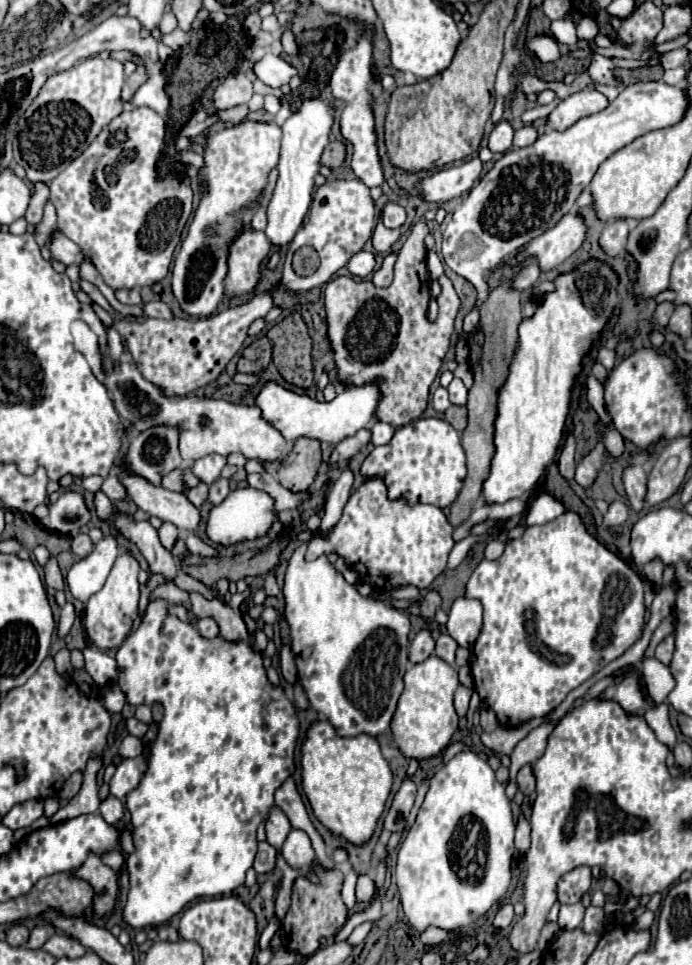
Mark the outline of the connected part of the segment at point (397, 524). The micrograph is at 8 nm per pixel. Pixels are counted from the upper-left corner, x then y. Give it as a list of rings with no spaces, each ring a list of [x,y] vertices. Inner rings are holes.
[[[380,479],[362,483],[348,499],[342,519],[328,537],[316,537],[318,533],[300,533],[300,541],[308,543],[308,561],[322,553],[336,551],[358,571],[378,593],[390,591],[400,585],[416,585],[428,589],[430,583],[446,569],[448,553],[454,547],[452,525],[446,515],[434,505],[406,505],[406,501],[390,501],[386,485]]]

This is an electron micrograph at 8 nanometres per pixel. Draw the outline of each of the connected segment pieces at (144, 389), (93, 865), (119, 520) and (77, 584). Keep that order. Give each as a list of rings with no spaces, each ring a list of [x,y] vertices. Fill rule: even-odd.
[[[74,321],[72,325],[74,335],[74,347],[88,359],[92,373],[106,385],[106,389],[112,395],[114,409],[132,427],[132,433],[146,431],[154,425],[166,423],[180,431],[180,453],[184,461],[196,461],[198,457],[204,457],[208,453],[242,453],[248,459],[258,459],[262,463],[272,463],[282,459],[282,449],[288,445],[282,433],[270,425],[270,421],[264,421],[260,407],[248,407],[248,405],[234,405],[226,403],[222,399],[200,399],[200,397],[174,397],[168,399],[162,395],[162,391],[146,381],[134,363],[116,363],[110,365],[110,373],[102,373],[102,355],[98,353],[98,337],[92,333],[92,329],[84,321]]]
[[[90,853],[84,865],[76,869],[76,877],[82,877],[94,889],[92,917],[100,919],[106,913],[112,913],[118,897],[118,875],[110,867],[106,867],[100,857]]]
[[[116,515],[116,529],[128,537],[148,563],[150,573],[160,573],[166,581],[174,581],[178,575],[178,561],[168,549],[162,547],[158,531],[148,521],[134,521],[130,515]]]
[[[104,537],[94,545],[94,551],[72,565],[66,581],[74,599],[86,603],[90,595],[102,589],[114,561],[118,557],[118,541],[116,537]]]

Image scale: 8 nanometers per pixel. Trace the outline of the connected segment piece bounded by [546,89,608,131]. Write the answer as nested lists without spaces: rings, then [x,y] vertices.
[[[582,89],[566,99],[562,99],[554,111],[546,117],[546,125],[556,131],[564,131],[570,125],[574,125],[578,119],[594,115],[602,109],[606,109],[608,99],[596,91],[596,89]]]

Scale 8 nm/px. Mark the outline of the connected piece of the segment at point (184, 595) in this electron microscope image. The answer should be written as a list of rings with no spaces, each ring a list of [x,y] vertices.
[[[174,582],[160,585],[153,589],[148,597],[148,601],[156,598],[163,598],[170,602],[182,603],[189,601],[189,593],[179,589]]]

